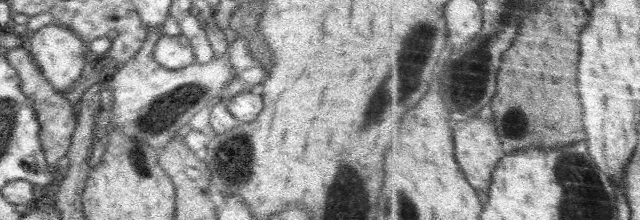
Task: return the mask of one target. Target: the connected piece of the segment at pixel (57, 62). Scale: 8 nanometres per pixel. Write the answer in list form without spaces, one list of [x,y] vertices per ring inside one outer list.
[[[51,22],[48,25],[41,27],[35,32],[27,36],[29,41],[30,55],[34,62],[42,70],[45,78],[59,91],[61,94],[67,94],[67,89],[76,81],[83,66],[85,66],[85,54],[88,51],[87,44],[77,35],[74,35],[69,29],[61,26],[56,22]]]

